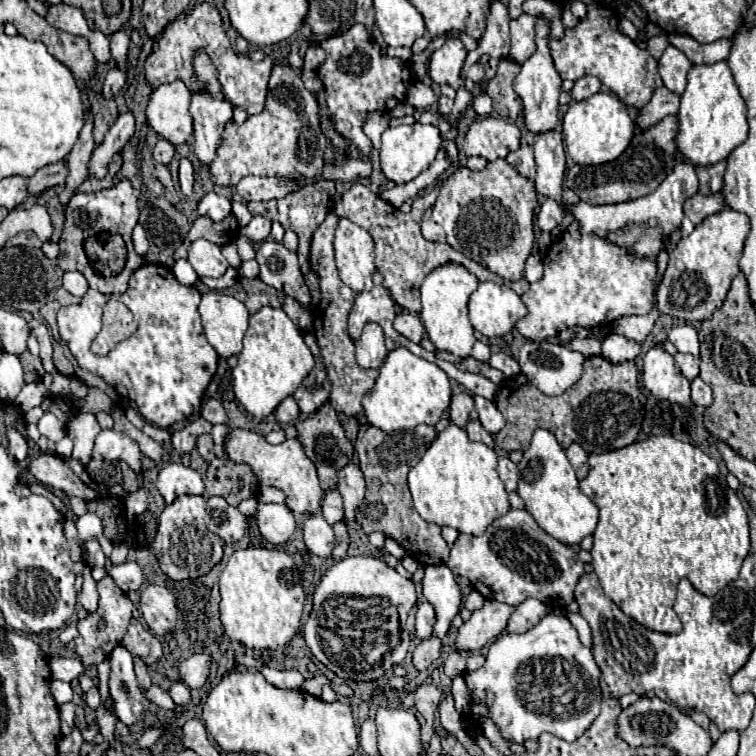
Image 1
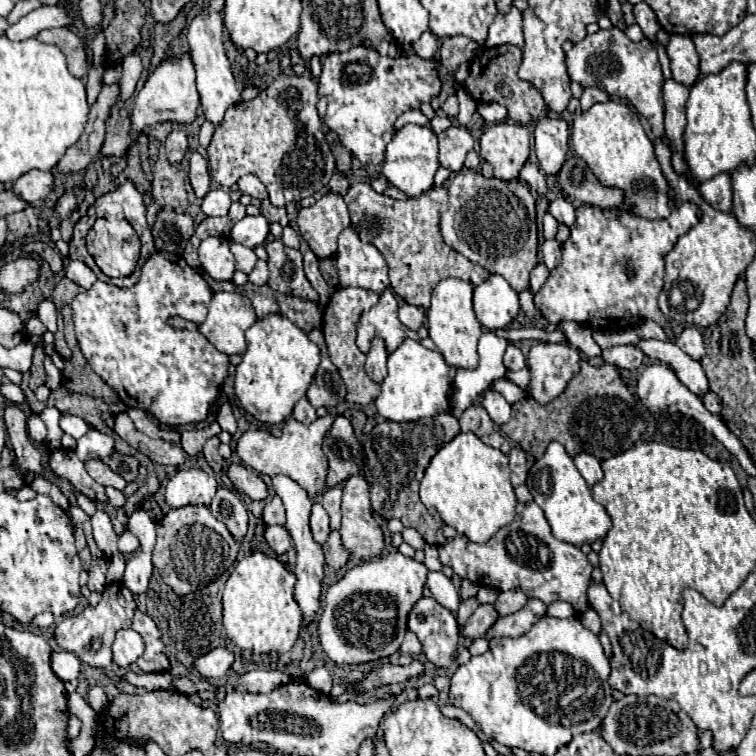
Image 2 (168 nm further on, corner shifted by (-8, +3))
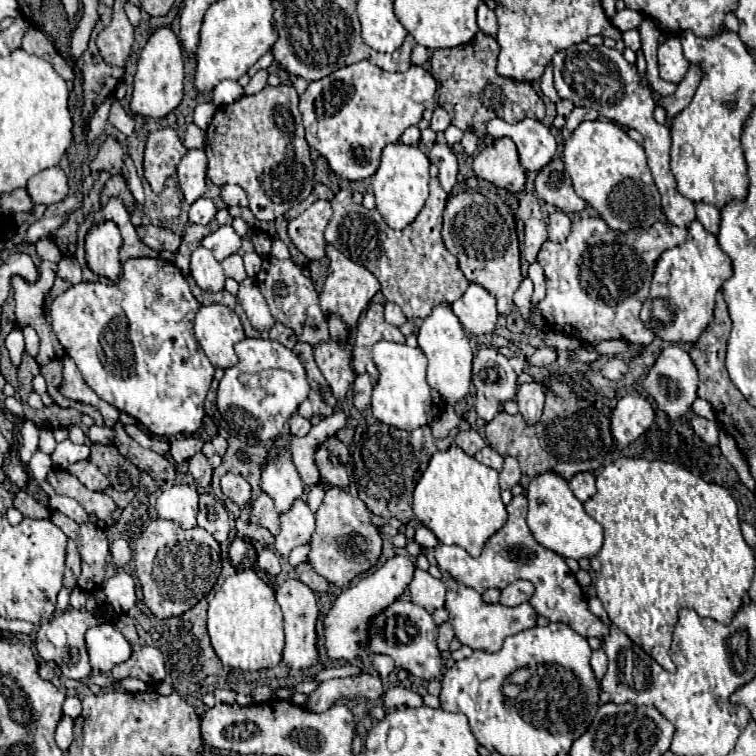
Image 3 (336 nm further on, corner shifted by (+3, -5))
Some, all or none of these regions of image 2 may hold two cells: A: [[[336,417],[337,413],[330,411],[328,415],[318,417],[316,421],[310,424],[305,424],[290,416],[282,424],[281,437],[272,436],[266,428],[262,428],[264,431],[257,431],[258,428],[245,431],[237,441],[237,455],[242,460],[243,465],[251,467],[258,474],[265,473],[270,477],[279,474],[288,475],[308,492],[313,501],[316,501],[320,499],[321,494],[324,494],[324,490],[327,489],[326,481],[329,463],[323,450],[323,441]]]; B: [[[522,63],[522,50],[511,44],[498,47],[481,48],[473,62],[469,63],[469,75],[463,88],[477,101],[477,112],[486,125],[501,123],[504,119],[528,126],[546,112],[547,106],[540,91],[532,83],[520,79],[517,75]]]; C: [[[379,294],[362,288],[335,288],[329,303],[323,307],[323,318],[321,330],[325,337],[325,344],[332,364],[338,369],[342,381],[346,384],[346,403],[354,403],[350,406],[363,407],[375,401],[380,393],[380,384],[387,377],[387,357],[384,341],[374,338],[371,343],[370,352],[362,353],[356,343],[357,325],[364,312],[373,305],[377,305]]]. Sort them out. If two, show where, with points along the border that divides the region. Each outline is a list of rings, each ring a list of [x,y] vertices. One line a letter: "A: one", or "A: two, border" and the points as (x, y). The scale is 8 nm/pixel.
A: one
B: two, border (477, 104), (480, 102), (497, 102), (506, 110), (507, 118)
C: two, border (366, 354), (364, 371), (379, 384)

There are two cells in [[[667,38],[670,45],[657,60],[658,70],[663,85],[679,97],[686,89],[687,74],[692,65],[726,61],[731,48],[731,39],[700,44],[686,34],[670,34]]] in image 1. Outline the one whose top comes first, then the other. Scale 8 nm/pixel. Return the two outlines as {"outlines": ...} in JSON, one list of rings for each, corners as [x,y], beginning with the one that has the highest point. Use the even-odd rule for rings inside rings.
{"outlines":[[[[670,34],[667,38],[670,45],[684,53],[692,65],[726,61],[731,48],[731,39],[716,40],[712,44],[700,44],[686,34]]],[[[669,45],[658,61],[658,70],[663,85],[681,97],[687,86],[687,74],[692,62],[678,48]]]]}

